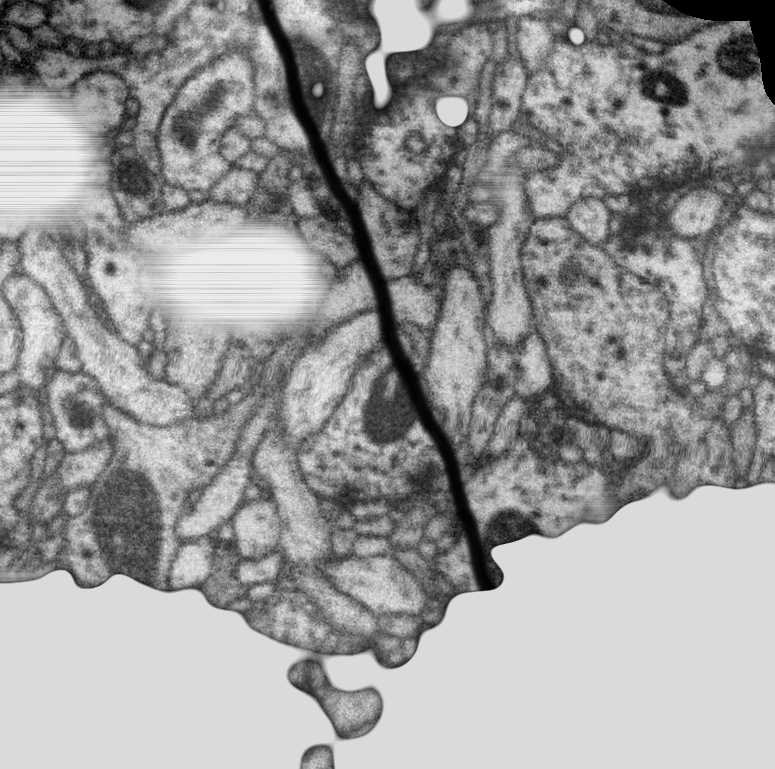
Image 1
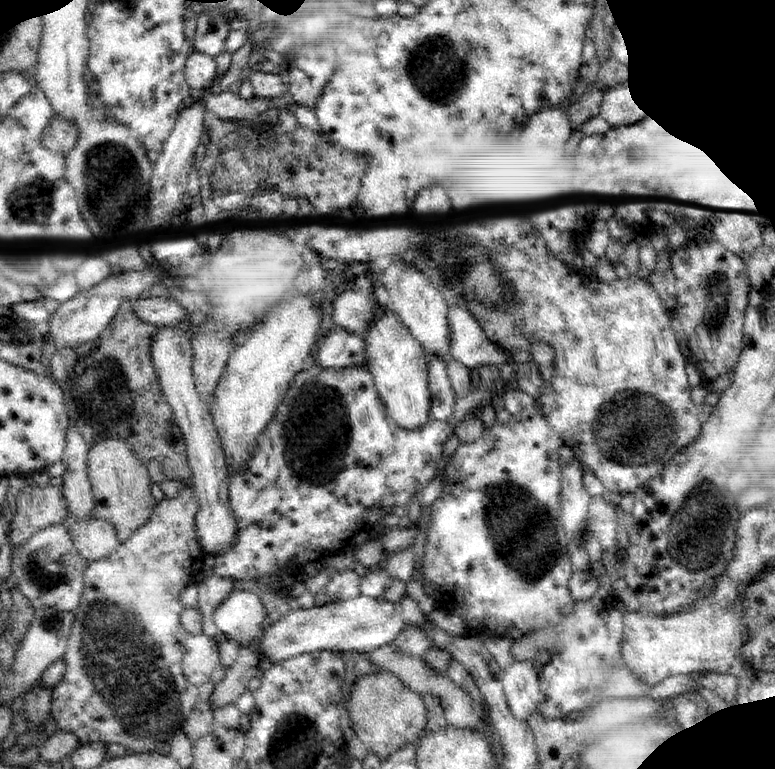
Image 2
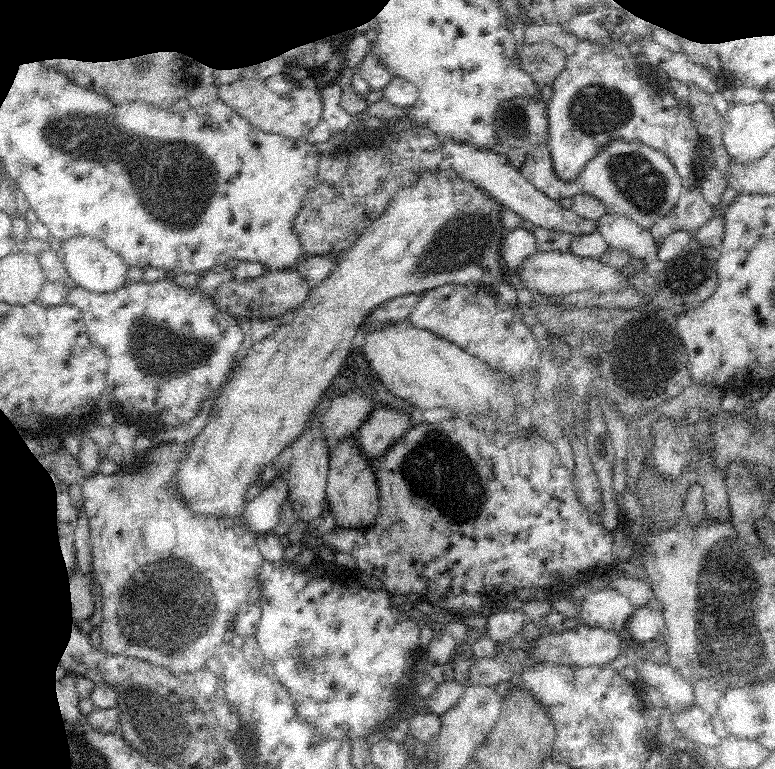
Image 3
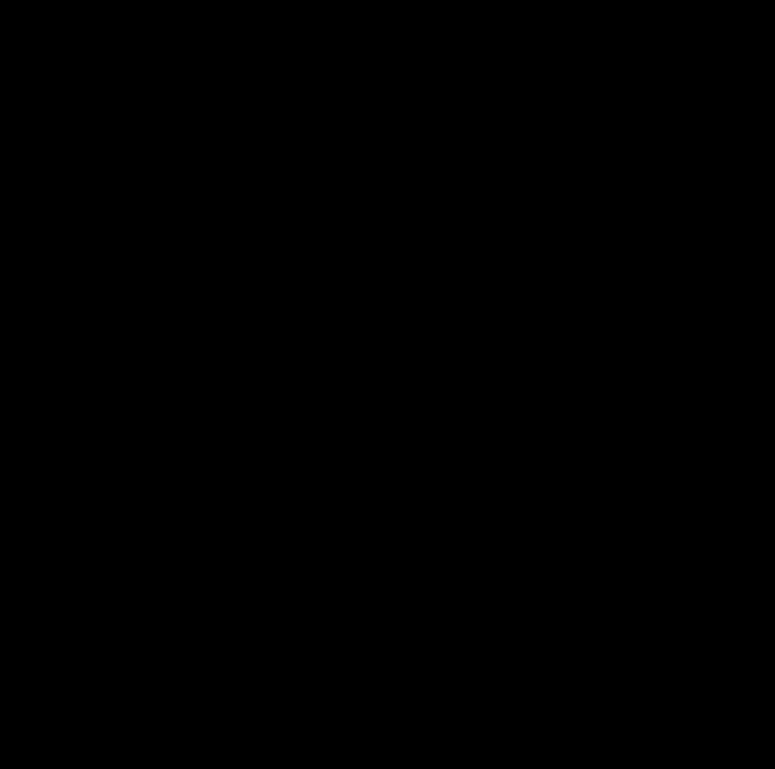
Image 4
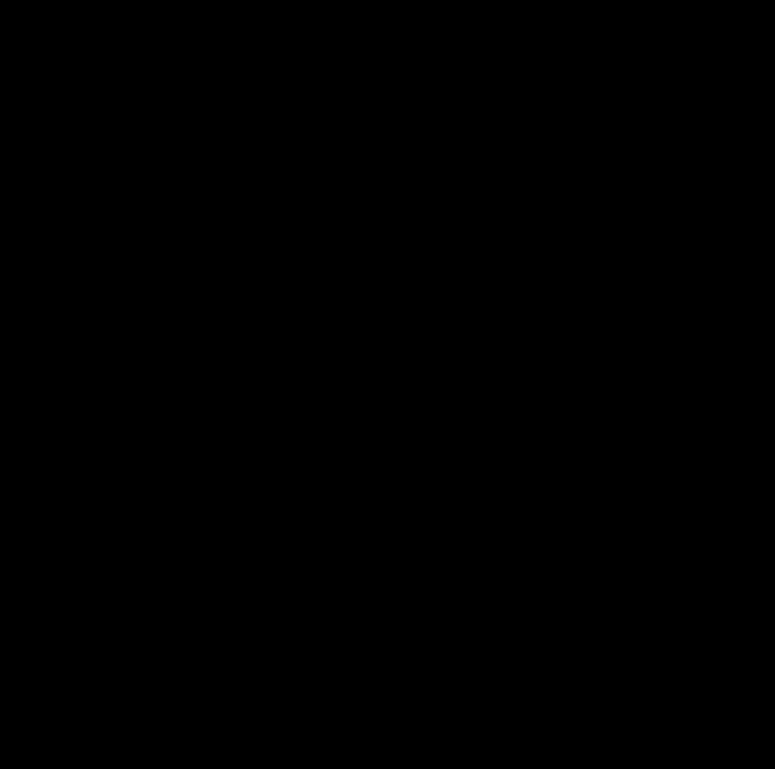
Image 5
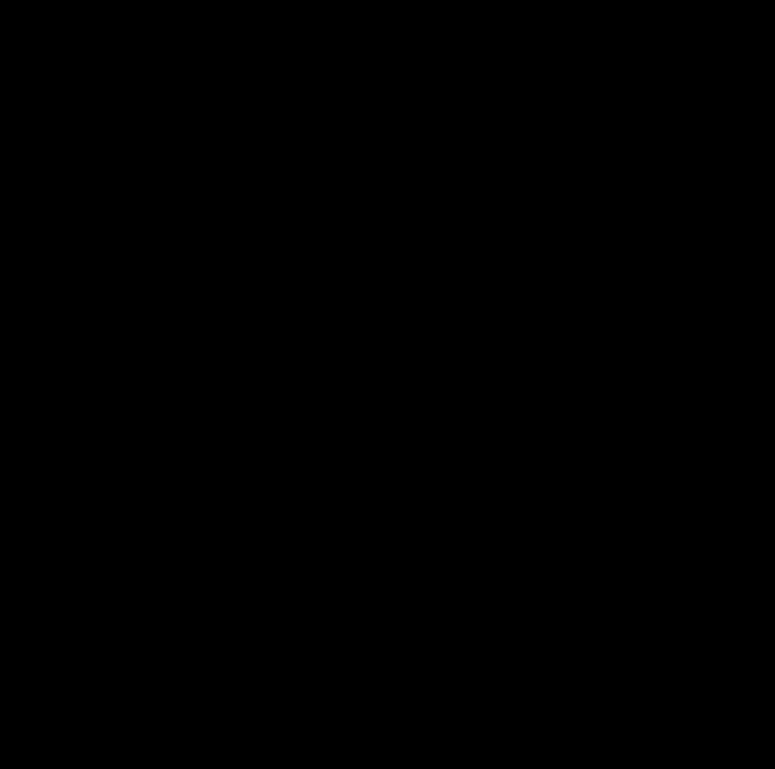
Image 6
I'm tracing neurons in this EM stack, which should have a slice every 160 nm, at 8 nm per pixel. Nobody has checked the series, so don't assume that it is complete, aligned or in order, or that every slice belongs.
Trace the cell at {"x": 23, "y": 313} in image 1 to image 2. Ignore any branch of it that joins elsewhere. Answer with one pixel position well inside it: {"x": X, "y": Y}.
{"x": 15, "y": 421}

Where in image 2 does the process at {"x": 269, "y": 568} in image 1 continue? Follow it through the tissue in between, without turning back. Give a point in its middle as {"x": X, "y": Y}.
{"x": 228, "y": 691}

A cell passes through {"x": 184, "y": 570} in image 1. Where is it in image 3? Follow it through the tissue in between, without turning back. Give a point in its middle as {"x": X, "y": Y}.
{"x": 646, "y": 624}

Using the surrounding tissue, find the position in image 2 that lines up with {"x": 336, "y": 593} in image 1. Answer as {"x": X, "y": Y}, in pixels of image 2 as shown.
{"x": 332, "y": 643}

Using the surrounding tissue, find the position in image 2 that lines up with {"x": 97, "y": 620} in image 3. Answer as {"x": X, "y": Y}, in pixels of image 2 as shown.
{"x": 703, "y": 413}

